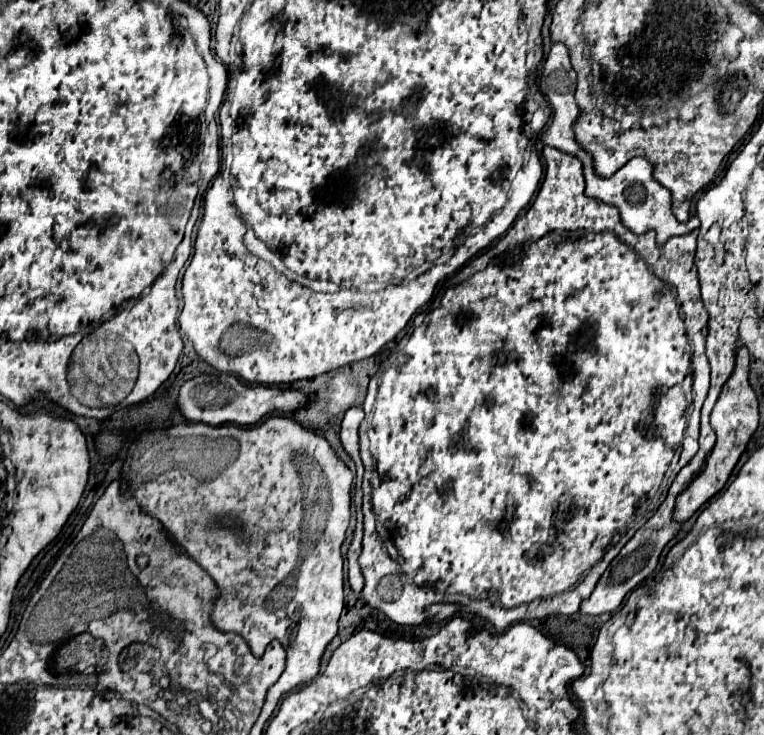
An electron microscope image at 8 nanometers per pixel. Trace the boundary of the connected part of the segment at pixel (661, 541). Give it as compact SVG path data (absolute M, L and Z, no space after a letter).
M718 365L712 367L712 385L710 385L712 389L710 389L710 393L708 393L708 397L706 397L706 401L704 401L704 407L702 407L702 427L700 427L700 449L698 449L698 453L692 457L692 463L688 463L688 465L676 475L676 479L674 479L670 491L668 491L668 497L666 497L664 503L658 507L658 511L644 523L644 527L640 527L640 529L636 531L636 535L622 547L622 551L618 553L618 557L608 565L608 569L606 569L604 575L600 577L598 585L594 587L592 595L582 601L582 605L580 605L580 611L582 611L582 613L586 613L586 615L600 615L600 613L608 613L608 611L618 609L618 605L622 603L622 599L624 599L634 587L638 587L646 577L652 575L652 571L654 571L656 565L658 565L658 557L660 557L662 549L664 549L666 543L678 533L680 525L678 525L678 523L672 523L672 509L674 509L676 495L678 495L678 493L688 485L688 481L702 469L704 457L710 453L710 449L714 447L714 441L716 441L714 429L710 427L708 417L710 417L710 411L712 411L712 407L714 407L714 403L716 403L716 399L718 399L720 387L722 387L722 377L720 377L720 375L724 373L724 377L726 377L726 375L730 373L730 369L726 371L726 365L722 365L722 369L724 369L724 371L718 373Z

